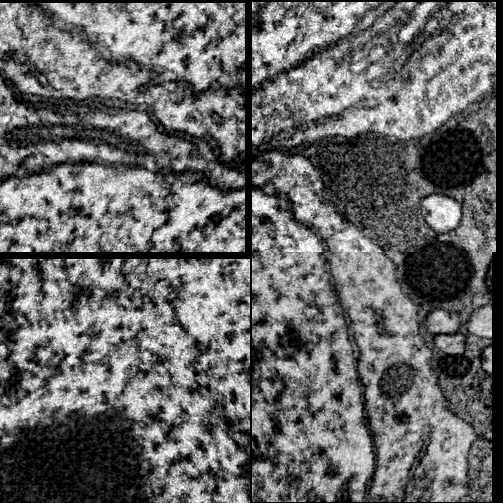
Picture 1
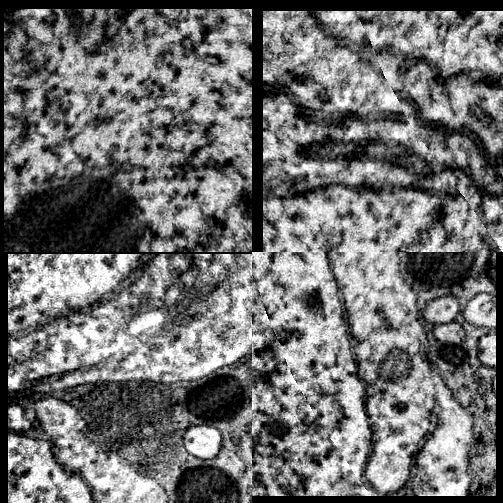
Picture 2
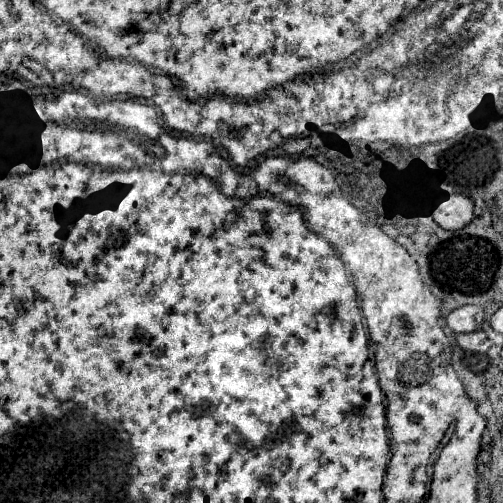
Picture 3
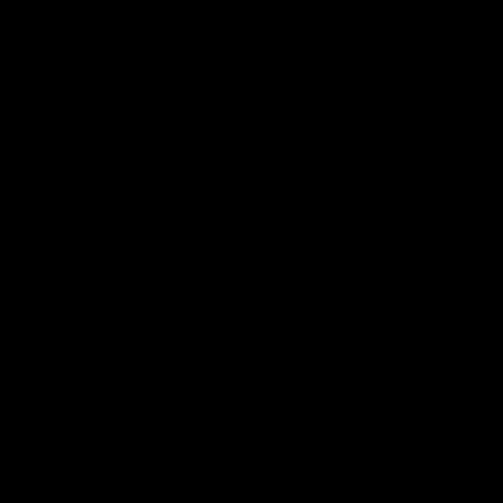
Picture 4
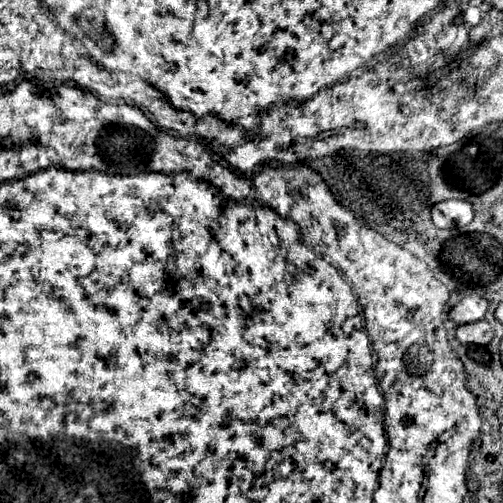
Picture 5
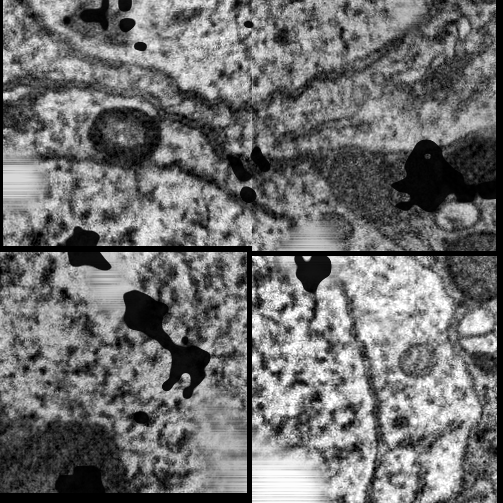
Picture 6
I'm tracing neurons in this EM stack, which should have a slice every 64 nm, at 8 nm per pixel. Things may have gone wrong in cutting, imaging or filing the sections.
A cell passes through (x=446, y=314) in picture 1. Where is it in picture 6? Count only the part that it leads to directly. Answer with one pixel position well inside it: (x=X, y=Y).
(x=479, y=321)

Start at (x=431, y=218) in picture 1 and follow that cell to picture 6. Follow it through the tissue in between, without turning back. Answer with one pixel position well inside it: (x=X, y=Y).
(x=454, y=216)

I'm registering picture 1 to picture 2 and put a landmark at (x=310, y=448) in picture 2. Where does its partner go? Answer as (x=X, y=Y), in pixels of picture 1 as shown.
(x=306, y=448)

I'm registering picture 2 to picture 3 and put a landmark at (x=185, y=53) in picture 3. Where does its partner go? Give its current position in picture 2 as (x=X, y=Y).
(x=434, y=40)

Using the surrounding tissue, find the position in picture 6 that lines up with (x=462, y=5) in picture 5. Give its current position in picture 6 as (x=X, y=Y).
(x=449, y=11)

